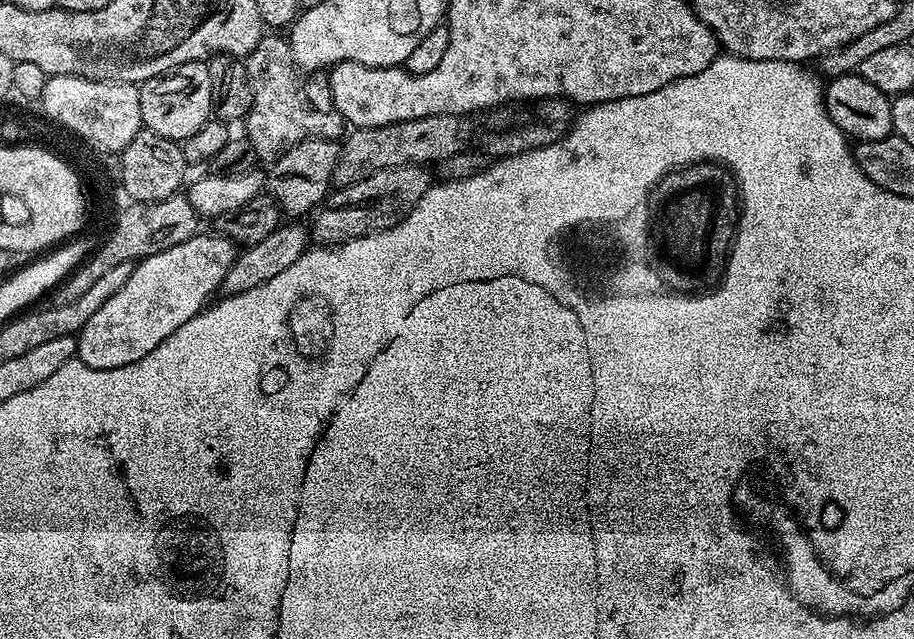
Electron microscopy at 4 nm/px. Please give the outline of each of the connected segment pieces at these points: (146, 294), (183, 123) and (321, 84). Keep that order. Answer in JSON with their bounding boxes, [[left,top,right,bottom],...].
[[76,236,238,370],[139,60,213,142],[242,35,346,162]]

